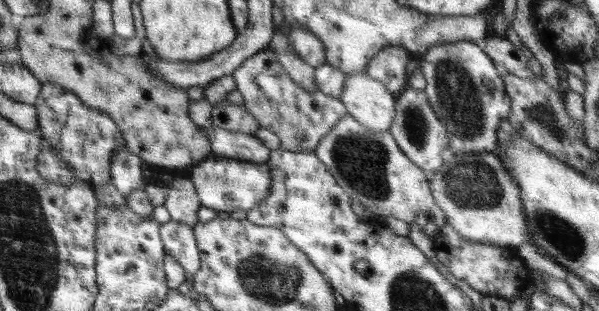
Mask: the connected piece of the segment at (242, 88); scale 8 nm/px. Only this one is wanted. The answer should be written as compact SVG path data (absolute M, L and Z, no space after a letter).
M270 45L248 57L231 76L236 80L236 89L243 95L244 107L257 119L260 127L276 134L281 147L288 151L314 152L320 139L347 114L340 97L326 95L320 90L309 92L296 85L278 63Z

